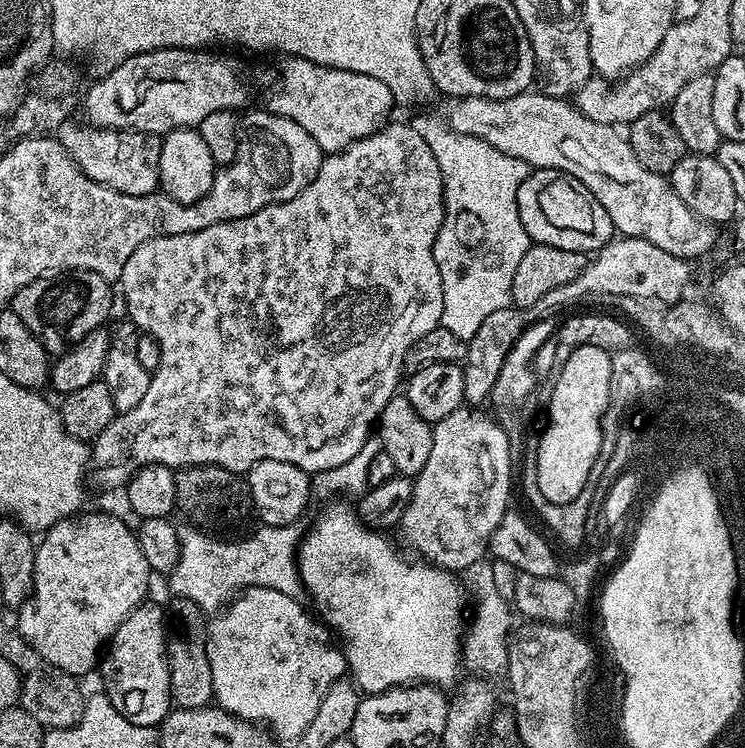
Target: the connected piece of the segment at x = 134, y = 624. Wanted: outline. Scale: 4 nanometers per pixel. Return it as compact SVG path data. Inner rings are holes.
M156 604L138 605L116 628L116 635L108 641L98 664L104 679L103 695L110 698L114 710L134 726L156 728L167 718L173 707L170 694L170 670L166 643L166 612Z

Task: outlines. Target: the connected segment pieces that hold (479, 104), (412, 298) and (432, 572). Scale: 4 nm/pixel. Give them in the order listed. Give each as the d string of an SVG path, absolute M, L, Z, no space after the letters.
M529 90L514 98L491 100L490 98L470 98L462 96L447 101L448 109L442 112L443 119L449 128L462 134L470 134L474 138L482 138L490 142L494 150L502 150L502 154L510 154L514 158L522 158L529 169L553 168L574 177L592 197L610 214L613 229L621 237L633 236L639 240L658 246L658 250L666 250L666 254L693 258L704 256L716 244L717 225L709 224L701 216L696 216L688 209L686 202L678 198L671 183L665 177L654 174L634 158L634 150L628 145L627 139L620 136L615 127L602 122L594 122L594 118L586 118L577 110L575 103L558 96L547 96L539 90Z
M389 122L374 134L370 134L361 140L352 141L352 145L346 150L325 155L314 182L310 182L310 186L306 186L306 190L302 190L297 196L286 202L267 204L262 210L258 210L246 218L227 220L221 224L206 226L206 230L194 230L190 234L170 234L169 236L157 234L150 237L146 242L142 242L142 246L138 246L138 250L134 250L134 254L130 254L126 266L122 266L122 274L118 284L119 287L124 287L124 304L128 307L127 319L131 320L143 335L152 336L156 339L160 347L160 361L158 362L158 370L152 372L150 386L146 389L146 395L142 398L142 402L138 402L138 406L134 406L134 410L117 414L110 422L110 426L106 426L106 430L102 430L102 434L96 436L90 448L91 479L93 476L104 488L123 489L127 485L128 479L139 468L145 468L151 464L161 464L173 470L194 468L201 464L213 464L237 474L246 474L258 462L273 460L274 462L290 462L302 469L303 472L319 474L326 470L334 470L334 466L342 466L342 462L350 462L350 458L354 458L354 454L358 454L358 450L362 450L362 446L367 442L369 436L373 435L374 425L379 421L386 402L390 402L390 398L397 395L399 388L396 387L399 384L401 387L402 377L405 375L404 359L410 350L410 346L414 346L414 342L418 342L424 334L430 334L430 330L440 327L440 319L442 318L442 274L438 274L438 262L434 262L434 242L438 238L438 230L442 225L444 225L444 187L442 186L442 170L438 170L438 162L434 159L434 153L430 151L430 146L426 146L422 134L418 134L418 130L411 123L395 124L395 122Z
M348 504L326 505L321 510L320 517L313 522L312 529L306 532L306 535L300 541L296 566L300 569L300 583L303 591L312 595L313 605L311 604L311 607L318 613L319 619L338 637L338 644L344 653L350 679L361 693L385 692L391 688L402 688L406 684L434 684L441 690L449 690L448 688L452 687L455 689L461 679L460 672L462 673L462 629L466 624L466 612L464 616L465 585L461 581L461 585L456 581L459 580L457 573L450 572L446 568L439 568L436 564L429 564L420 558L407 560L384 536L387 535L383 531L369 528L360 519L357 509L353 505L352 508Z

